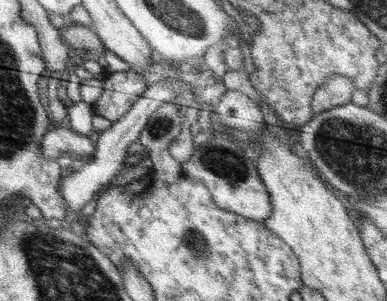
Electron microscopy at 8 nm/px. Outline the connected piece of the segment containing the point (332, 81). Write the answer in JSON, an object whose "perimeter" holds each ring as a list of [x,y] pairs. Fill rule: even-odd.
{"perimeter":[[[337,74],[329,78],[313,94],[311,100],[313,116],[318,116],[320,112],[350,102],[352,93],[355,90],[356,85],[347,76]]]}

